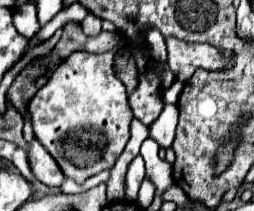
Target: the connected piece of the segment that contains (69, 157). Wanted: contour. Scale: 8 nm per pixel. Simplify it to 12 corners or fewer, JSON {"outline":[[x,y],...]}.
{"outline":[[70,54],[28,104],[78,184],[110,170],[132,108],[115,54]]}

